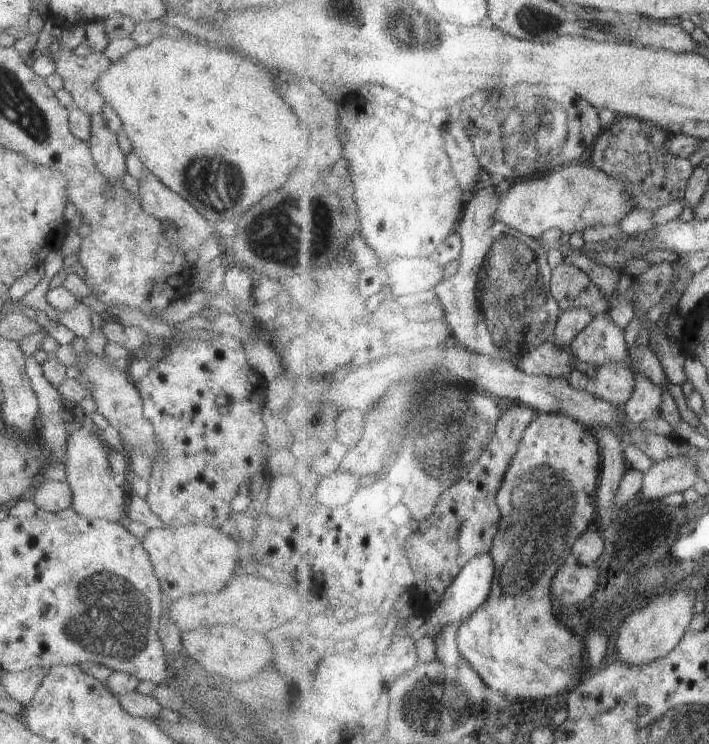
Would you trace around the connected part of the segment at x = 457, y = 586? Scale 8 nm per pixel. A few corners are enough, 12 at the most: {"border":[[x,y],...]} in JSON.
{"border":[[476,557],[456,578],[428,630],[470,618],[489,601],[496,562]]}

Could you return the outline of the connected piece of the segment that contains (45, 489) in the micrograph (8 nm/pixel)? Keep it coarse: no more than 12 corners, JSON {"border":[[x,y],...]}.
{"border":[[41,479],[30,495],[40,510],[72,506],[64,481]]}

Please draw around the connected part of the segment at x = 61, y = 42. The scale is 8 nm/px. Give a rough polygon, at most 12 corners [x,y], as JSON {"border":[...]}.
{"border":[[62,28],[49,52],[75,108],[101,114],[98,78],[110,68],[104,54],[72,53],[85,30]]}

